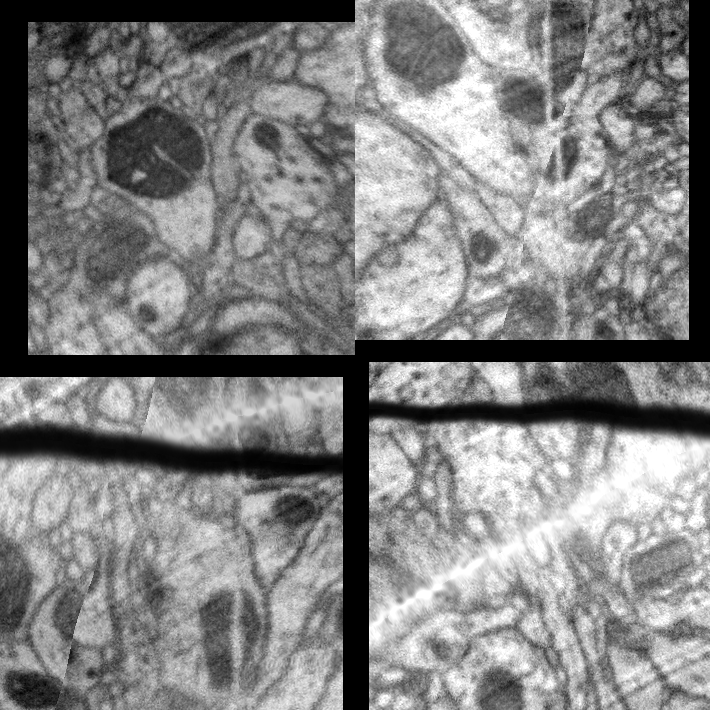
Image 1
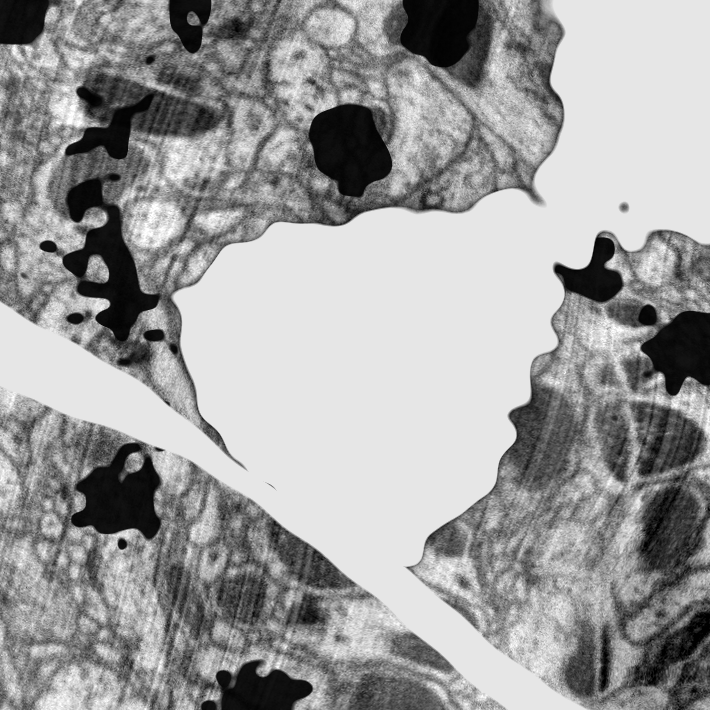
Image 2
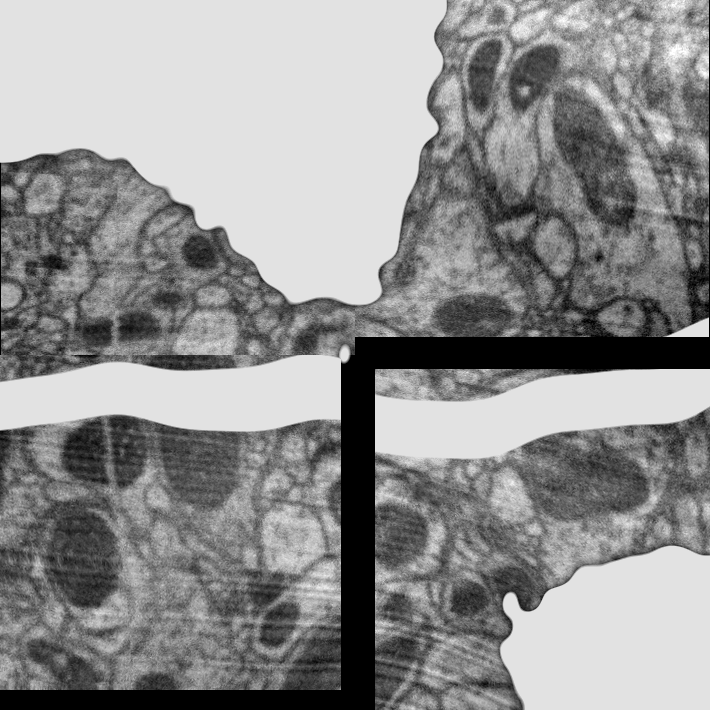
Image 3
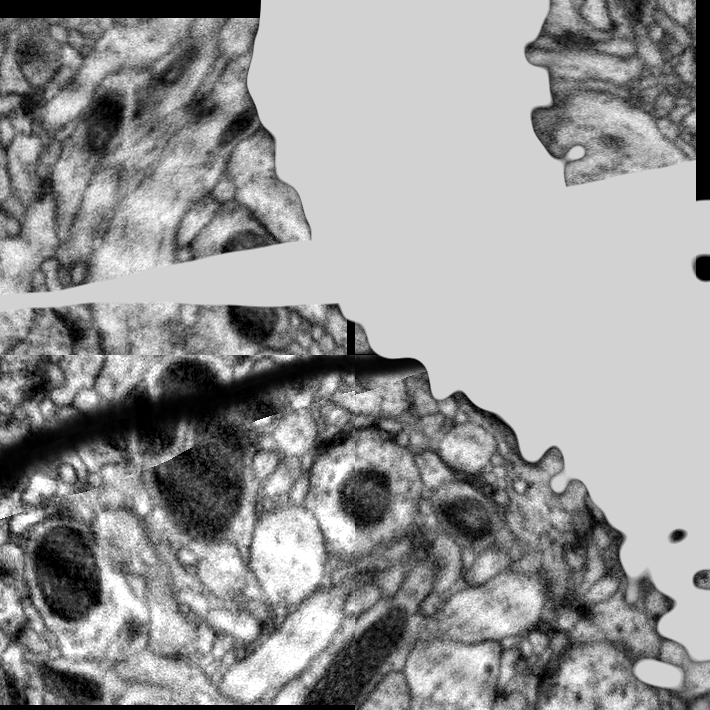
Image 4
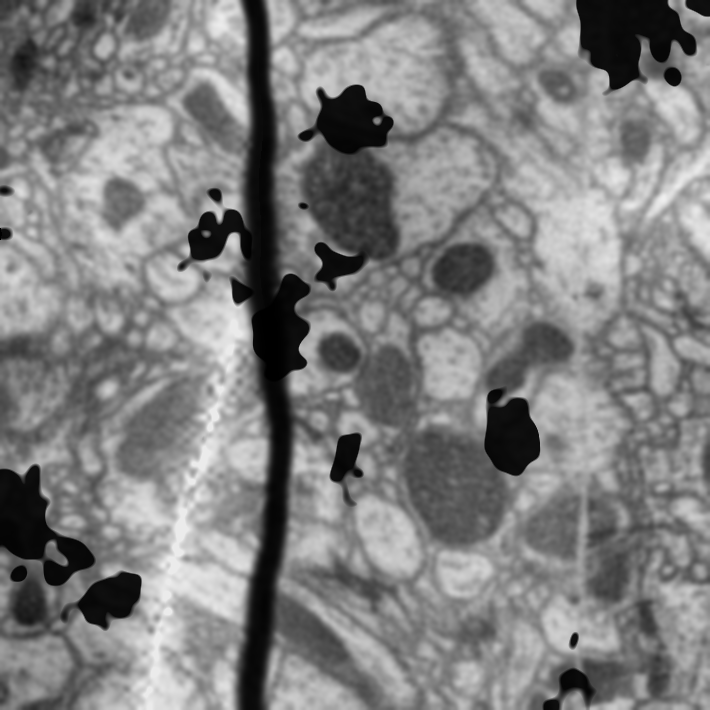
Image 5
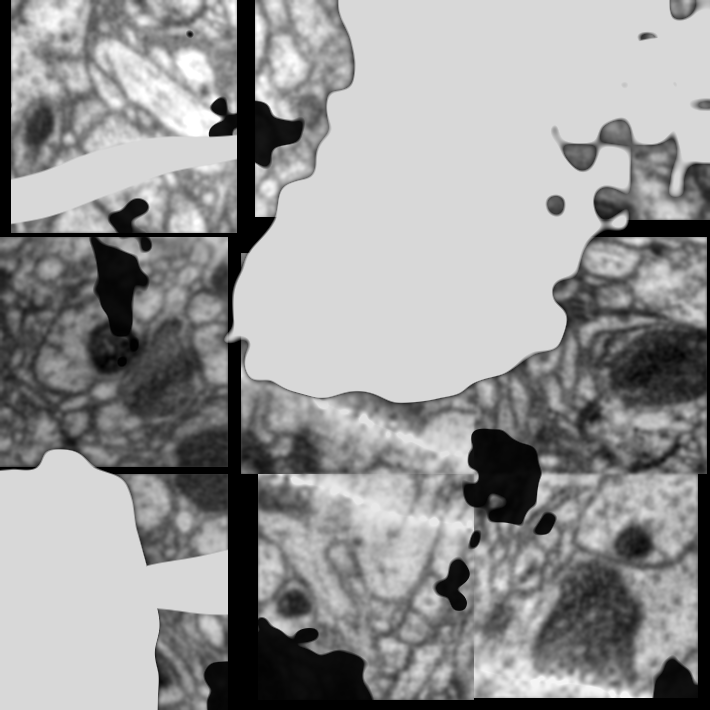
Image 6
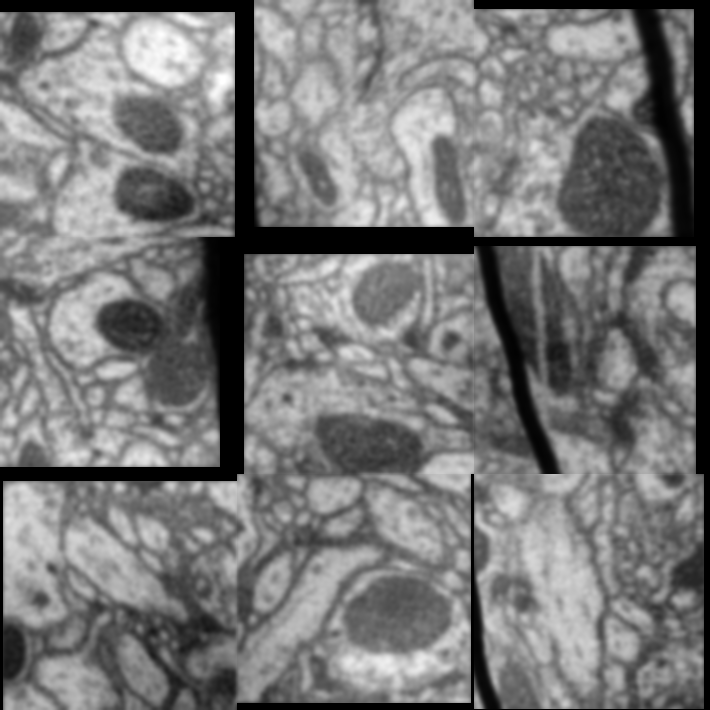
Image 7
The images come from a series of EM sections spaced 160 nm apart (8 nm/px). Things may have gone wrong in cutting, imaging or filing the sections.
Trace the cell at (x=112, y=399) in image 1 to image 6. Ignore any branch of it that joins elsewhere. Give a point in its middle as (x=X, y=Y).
(x=203, y=309)

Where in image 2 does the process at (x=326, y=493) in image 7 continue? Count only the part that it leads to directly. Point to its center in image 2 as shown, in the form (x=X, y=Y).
(x=154, y=223)

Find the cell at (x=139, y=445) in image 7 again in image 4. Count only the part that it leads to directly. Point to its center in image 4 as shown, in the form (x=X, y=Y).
(x=288, y=554)

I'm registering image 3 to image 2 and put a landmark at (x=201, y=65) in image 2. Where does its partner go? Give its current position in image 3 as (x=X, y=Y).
(x=510, y=13)

